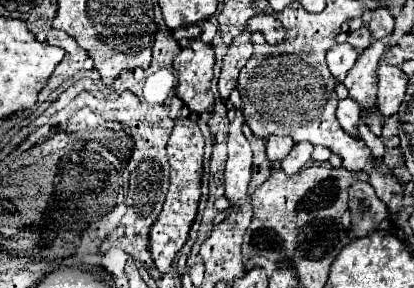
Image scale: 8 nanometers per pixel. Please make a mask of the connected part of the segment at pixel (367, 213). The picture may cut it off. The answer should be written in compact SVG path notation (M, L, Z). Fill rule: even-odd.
M354 181L348 189L348 211L352 215L352 233L356 237L370 235L388 217L386 205L376 197L370 183Z

